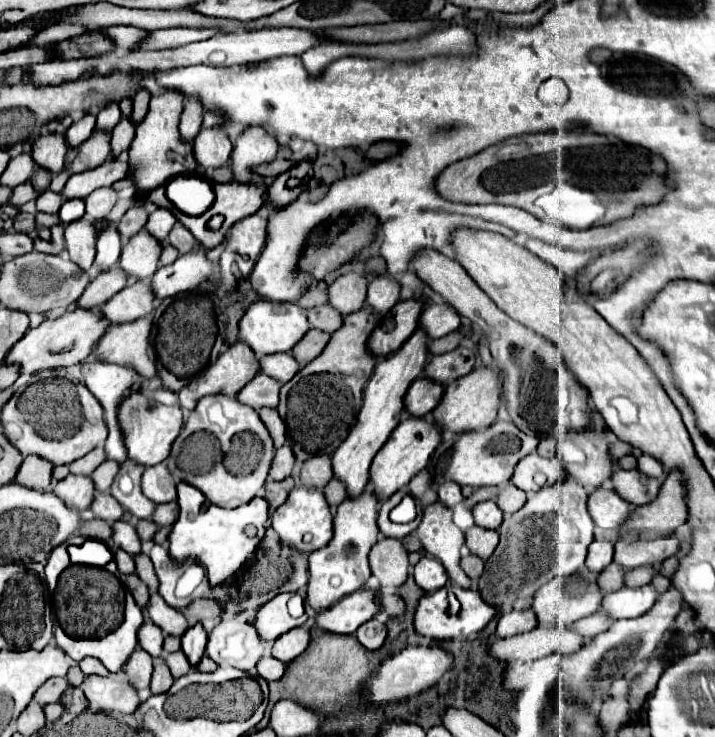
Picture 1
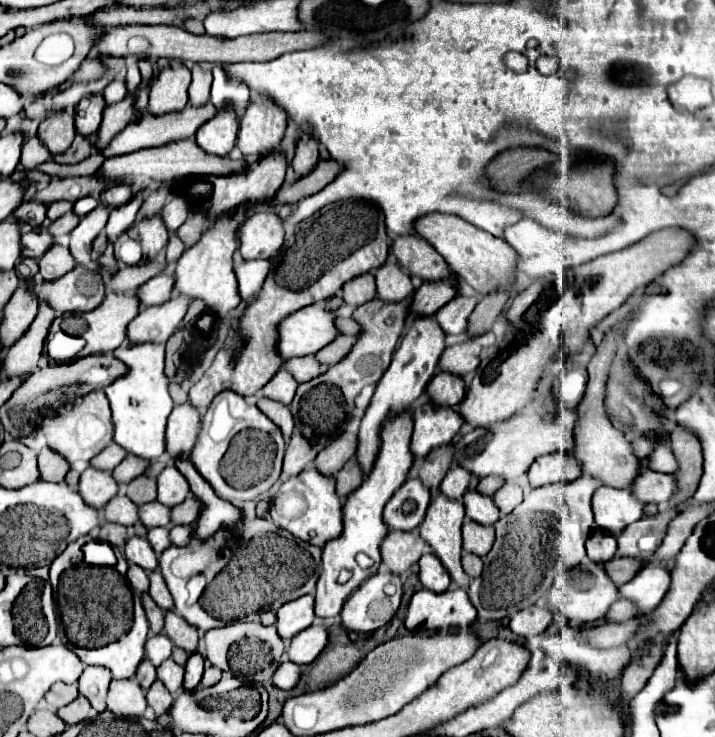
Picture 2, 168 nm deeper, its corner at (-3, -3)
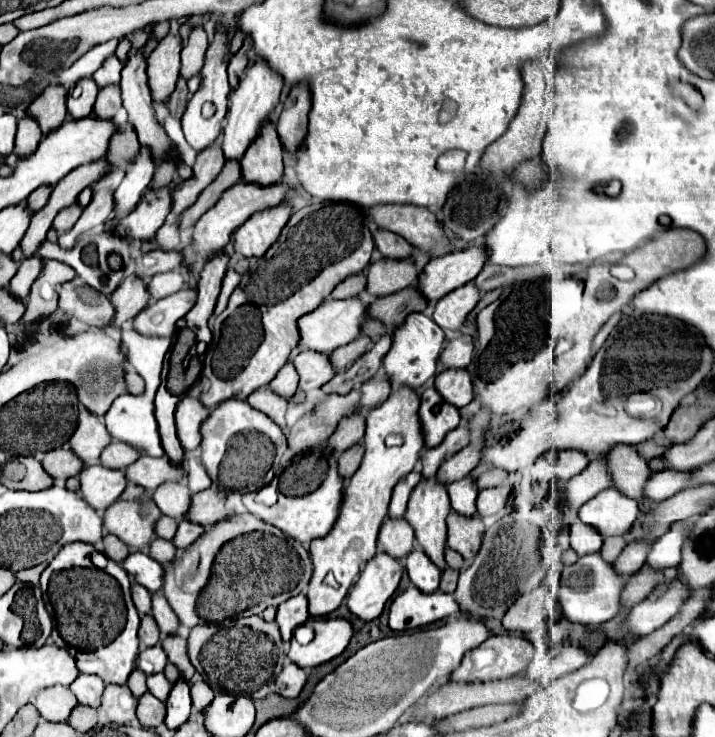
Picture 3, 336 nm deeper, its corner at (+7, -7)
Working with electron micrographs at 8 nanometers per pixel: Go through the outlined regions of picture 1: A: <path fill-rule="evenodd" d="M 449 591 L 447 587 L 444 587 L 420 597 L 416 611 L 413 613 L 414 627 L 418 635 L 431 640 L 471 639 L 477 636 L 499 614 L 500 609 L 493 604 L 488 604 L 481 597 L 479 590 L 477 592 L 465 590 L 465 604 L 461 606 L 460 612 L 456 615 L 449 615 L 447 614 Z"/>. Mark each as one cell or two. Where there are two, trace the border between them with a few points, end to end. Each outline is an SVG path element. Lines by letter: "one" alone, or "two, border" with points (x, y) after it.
A: one

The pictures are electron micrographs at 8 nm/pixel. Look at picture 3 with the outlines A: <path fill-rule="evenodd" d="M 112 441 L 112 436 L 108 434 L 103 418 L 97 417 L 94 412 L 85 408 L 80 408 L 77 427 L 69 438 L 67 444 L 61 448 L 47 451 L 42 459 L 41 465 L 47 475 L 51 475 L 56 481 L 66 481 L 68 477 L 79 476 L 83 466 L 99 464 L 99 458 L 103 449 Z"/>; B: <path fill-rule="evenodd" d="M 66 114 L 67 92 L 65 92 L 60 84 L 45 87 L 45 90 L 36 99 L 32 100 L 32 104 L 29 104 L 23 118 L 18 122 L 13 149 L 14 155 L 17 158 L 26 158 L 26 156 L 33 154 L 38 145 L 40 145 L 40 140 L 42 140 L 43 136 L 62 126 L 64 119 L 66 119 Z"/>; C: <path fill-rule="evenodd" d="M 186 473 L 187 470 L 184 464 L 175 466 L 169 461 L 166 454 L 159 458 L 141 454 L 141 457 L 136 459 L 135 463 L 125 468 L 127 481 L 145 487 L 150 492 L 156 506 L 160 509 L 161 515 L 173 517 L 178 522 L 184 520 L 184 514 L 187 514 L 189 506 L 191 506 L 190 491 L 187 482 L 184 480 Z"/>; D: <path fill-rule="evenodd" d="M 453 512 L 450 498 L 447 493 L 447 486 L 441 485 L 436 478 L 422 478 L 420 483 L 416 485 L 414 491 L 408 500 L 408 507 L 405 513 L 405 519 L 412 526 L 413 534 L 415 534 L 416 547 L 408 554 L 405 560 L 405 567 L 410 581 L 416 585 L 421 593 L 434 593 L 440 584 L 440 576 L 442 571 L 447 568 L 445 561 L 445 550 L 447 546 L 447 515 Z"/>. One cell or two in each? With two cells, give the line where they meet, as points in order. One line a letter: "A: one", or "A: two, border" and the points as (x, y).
A: two, border (67, 444), (76, 455), (83, 465)
B: two, border (24, 115), (35, 120), (42, 136)
C: two, border (183, 479), (162, 482), (149, 491)
D: two, border (416, 546), (420, 547), (441, 571)

